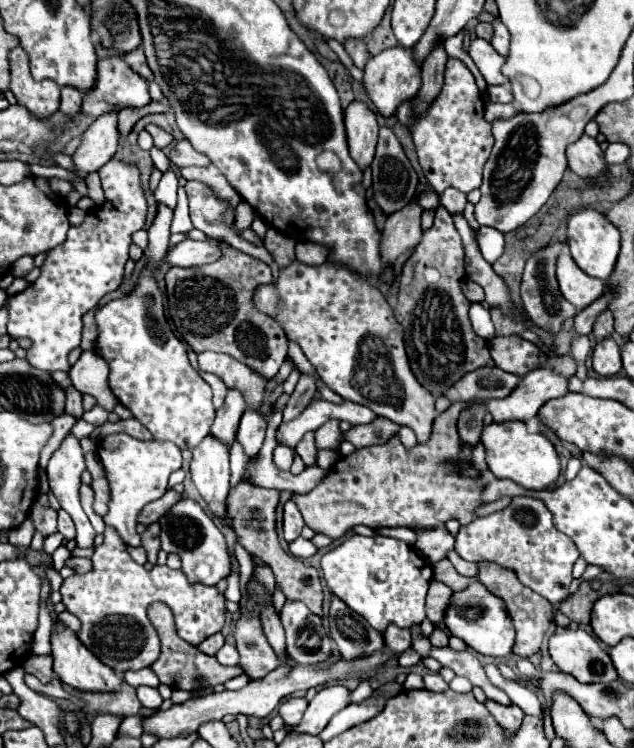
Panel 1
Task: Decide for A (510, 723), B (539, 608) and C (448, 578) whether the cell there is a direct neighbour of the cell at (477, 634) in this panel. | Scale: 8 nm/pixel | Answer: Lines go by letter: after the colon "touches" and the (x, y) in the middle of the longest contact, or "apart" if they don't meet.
A: apart
B: touches (505, 609)
C: touches (465, 586)

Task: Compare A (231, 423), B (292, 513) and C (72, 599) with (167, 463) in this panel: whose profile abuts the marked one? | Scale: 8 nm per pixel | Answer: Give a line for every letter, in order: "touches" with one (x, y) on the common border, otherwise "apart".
A: apart
B: apart
C: touches (119, 535)

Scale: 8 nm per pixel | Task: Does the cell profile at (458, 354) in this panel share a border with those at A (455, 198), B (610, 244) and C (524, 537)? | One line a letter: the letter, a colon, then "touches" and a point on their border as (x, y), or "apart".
A: touches (446, 210)
B: apart
C: apart

